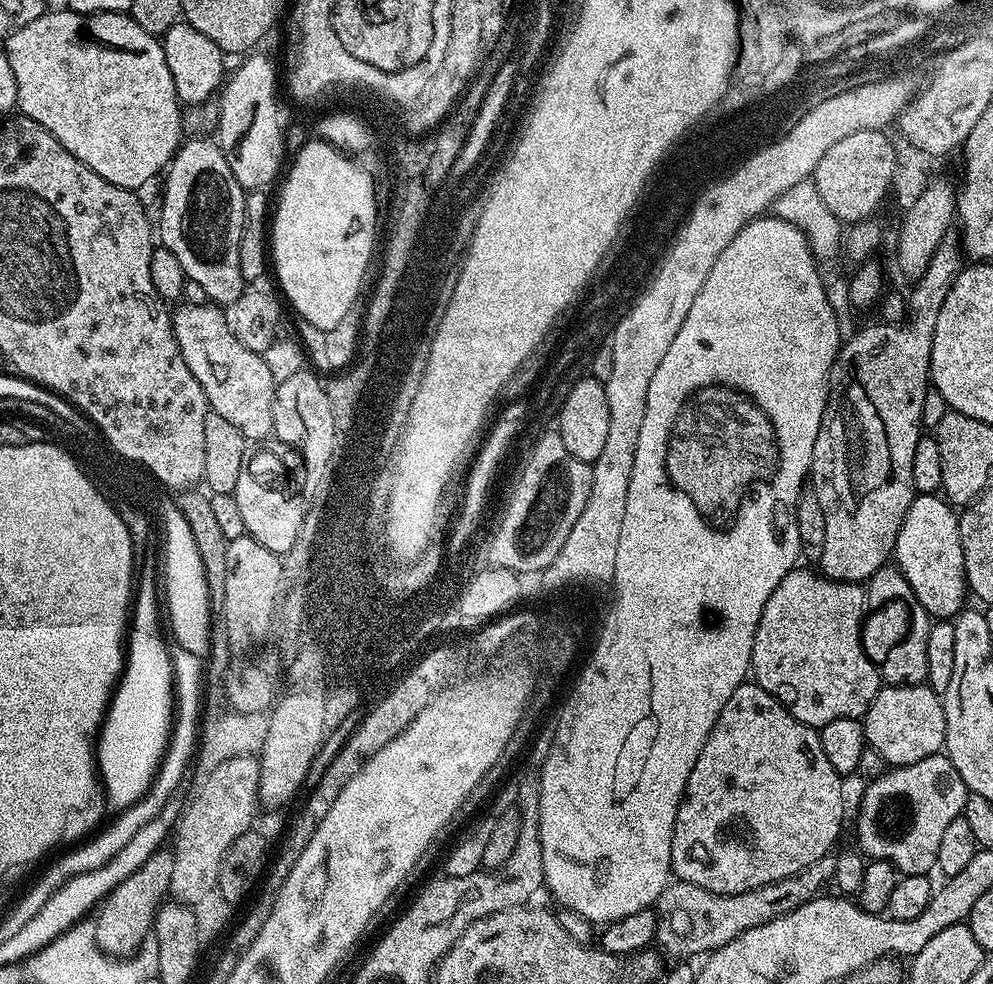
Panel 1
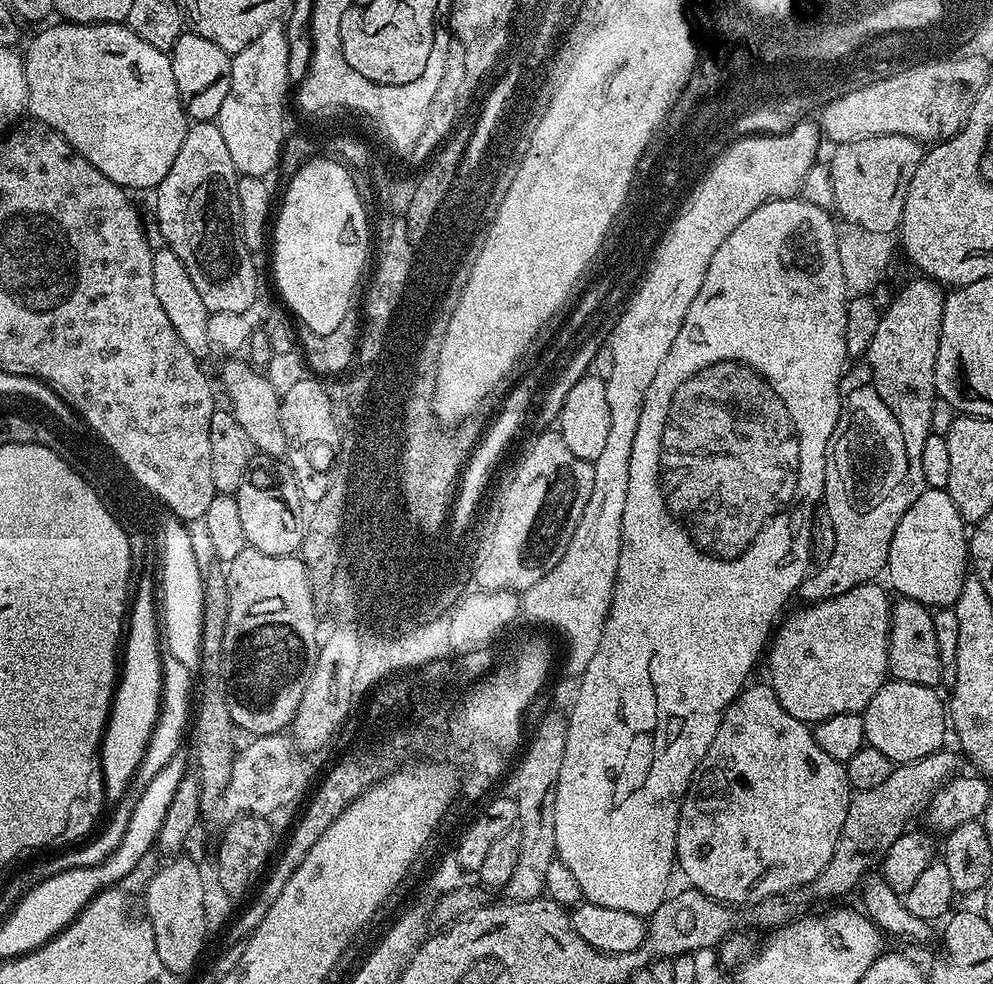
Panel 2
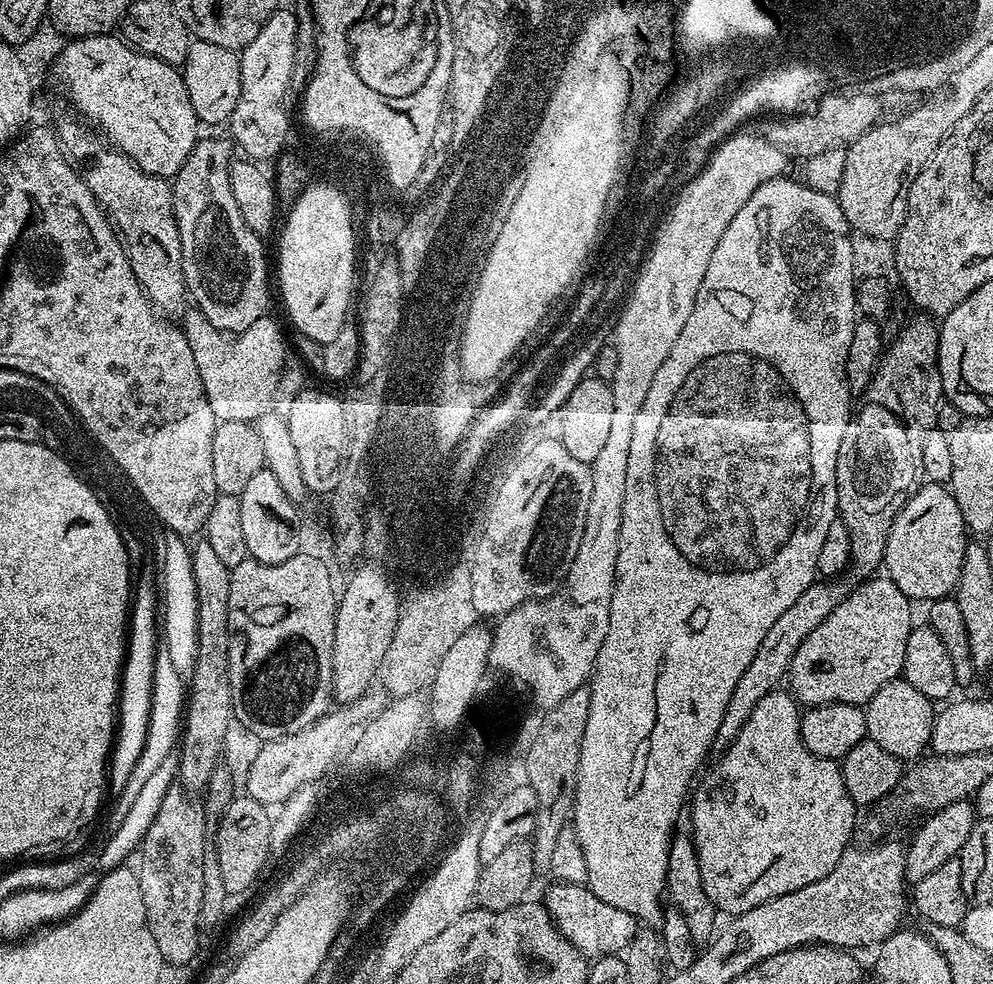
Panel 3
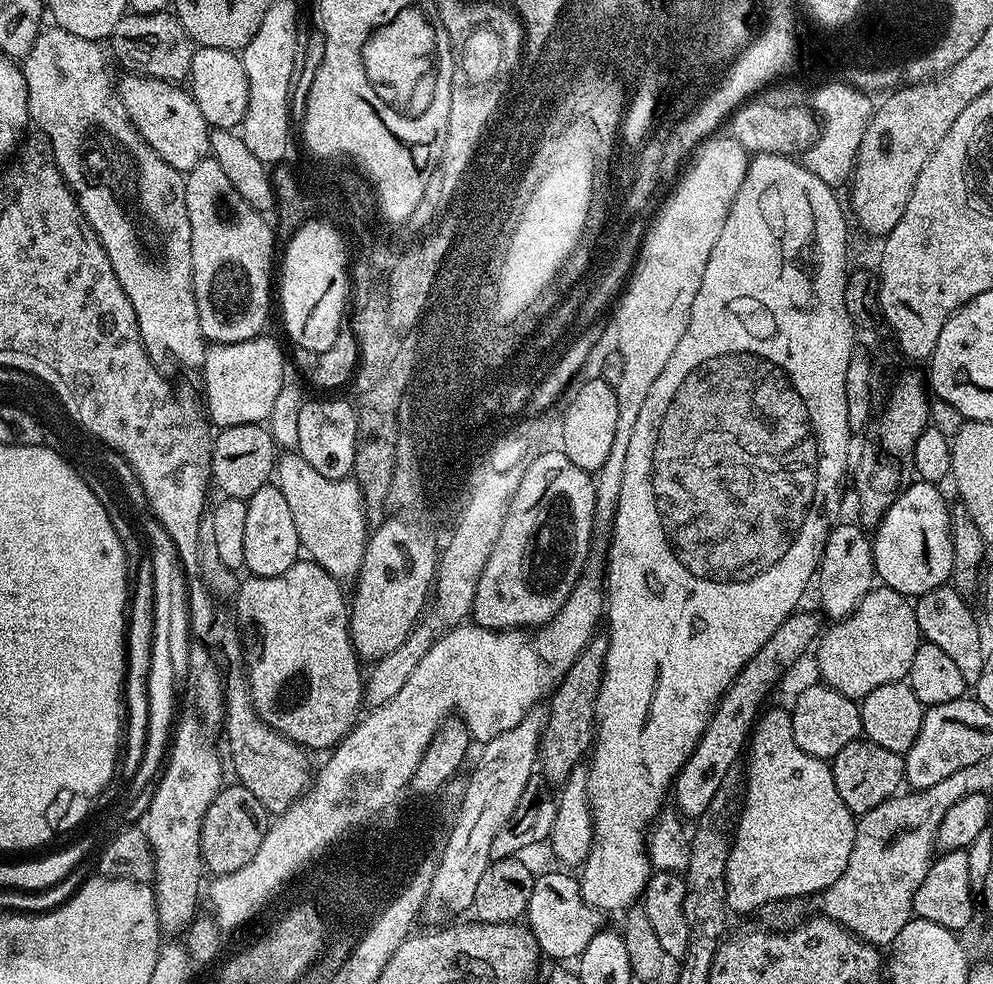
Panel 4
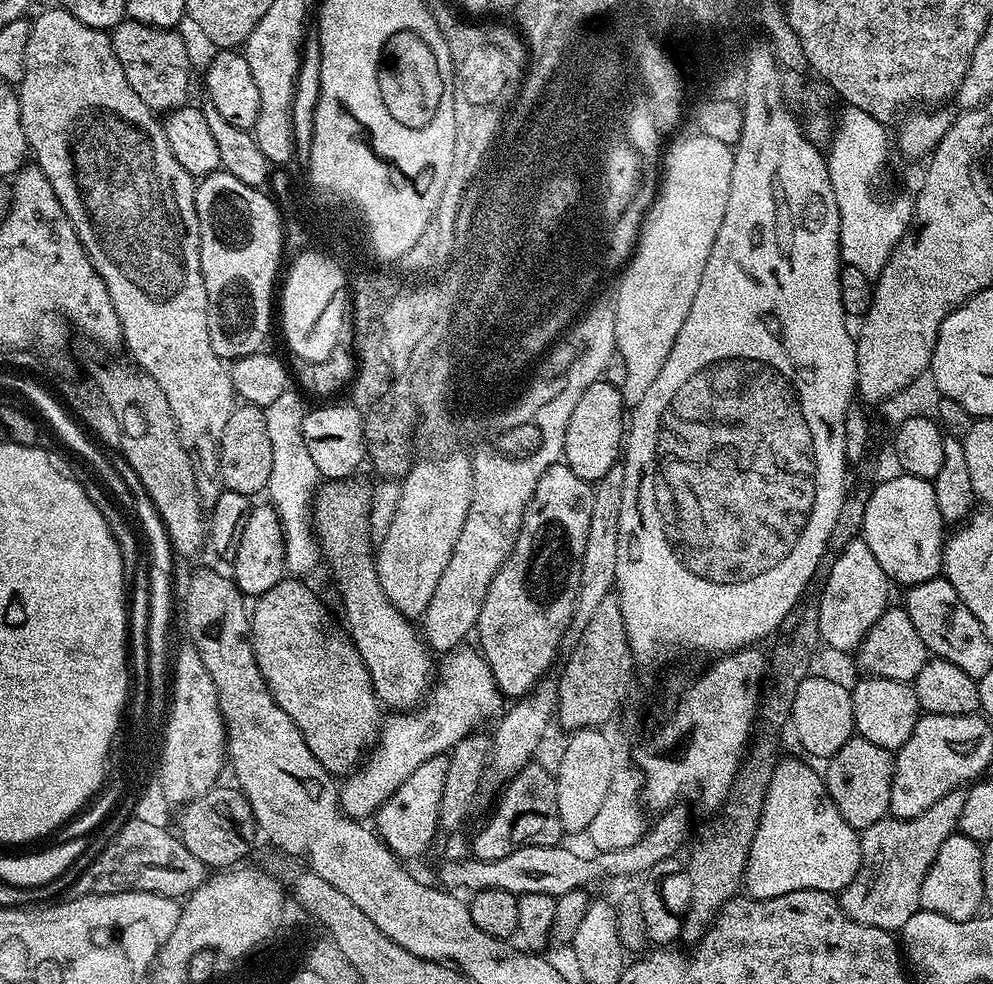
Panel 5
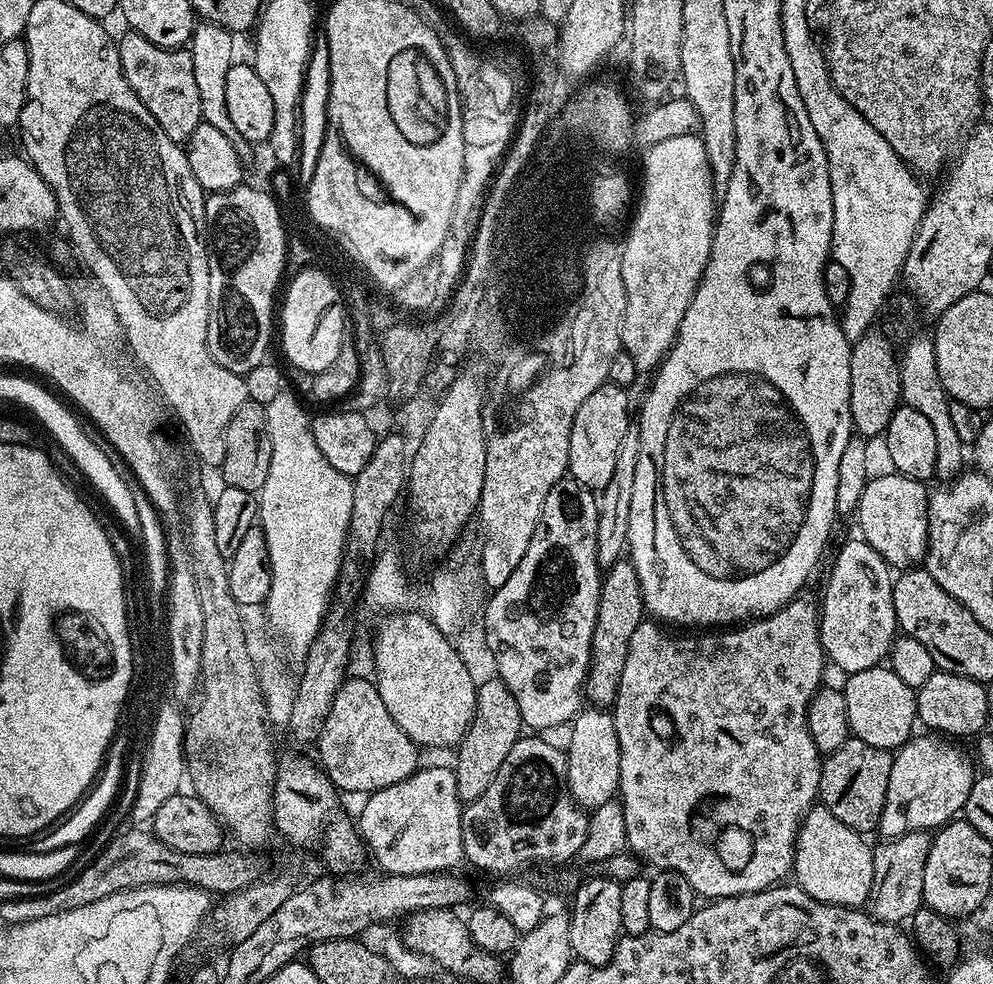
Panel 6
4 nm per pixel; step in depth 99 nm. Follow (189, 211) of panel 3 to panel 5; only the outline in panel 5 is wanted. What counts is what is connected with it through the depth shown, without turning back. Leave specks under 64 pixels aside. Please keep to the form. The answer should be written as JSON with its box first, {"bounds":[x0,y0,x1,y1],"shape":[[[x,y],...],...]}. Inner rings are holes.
{"bounds":[196,170,284,362],"shape":[[[217,170],[203,177],[196,186],[196,209],[200,227],[200,261],[202,262],[202,282],[206,282],[206,302],[208,303],[208,329],[210,346],[225,362],[235,362],[244,356],[261,351],[264,339],[272,328],[274,316],[274,296],[272,287],[277,287],[276,271],[282,261],[284,229],[280,222],[277,201],[258,188],[238,182],[234,174]]]}

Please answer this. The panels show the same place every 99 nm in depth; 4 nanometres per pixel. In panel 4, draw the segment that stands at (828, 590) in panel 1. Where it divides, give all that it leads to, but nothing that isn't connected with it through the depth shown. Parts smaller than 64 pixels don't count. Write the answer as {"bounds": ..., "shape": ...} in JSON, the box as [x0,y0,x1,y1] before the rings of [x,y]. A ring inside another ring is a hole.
{"bounds":[815,587,922,702],"shape":[[[873,587],[850,615],[835,621],[831,627],[829,632],[827,629],[819,637],[818,647],[815,649],[816,668],[820,671],[819,679],[838,690],[838,694],[846,694],[846,698],[859,702],[866,694],[870,694],[870,690],[878,690],[878,686],[907,681],[910,665],[914,663],[914,654],[918,654],[918,646],[922,643],[916,605],[909,597],[892,588]]]}

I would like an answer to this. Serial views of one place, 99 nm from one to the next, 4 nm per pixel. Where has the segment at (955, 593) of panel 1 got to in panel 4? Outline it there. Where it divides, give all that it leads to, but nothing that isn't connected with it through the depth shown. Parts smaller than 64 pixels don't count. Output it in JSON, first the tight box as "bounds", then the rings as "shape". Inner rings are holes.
{"bounds":[872,483,954,598],"shape":[[[909,483],[885,510],[884,515],[880,517],[879,524],[875,525],[872,540],[872,560],[876,564],[879,583],[909,598],[919,598],[925,596],[930,590],[945,587],[952,579],[952,567],[954,566],[952,514],[949,501],[944,501],[944,496],[940,493],[941,489],[937,485],[915,483],[912,485]]]}

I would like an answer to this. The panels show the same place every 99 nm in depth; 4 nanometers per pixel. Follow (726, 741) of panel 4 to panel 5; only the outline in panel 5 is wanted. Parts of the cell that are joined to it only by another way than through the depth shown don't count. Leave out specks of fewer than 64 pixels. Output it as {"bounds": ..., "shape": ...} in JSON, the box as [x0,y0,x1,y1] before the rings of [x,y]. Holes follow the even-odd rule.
{"bounds":[439,807,692,898],"shape":[[[673,807],[664,817],[647,829],[647,835],[637,839],[630,848],[612,849],[609,852],[597,851],[592,856],[579,856],[576,852],[560,844],[531,844],[522,846],[506,858],[497,860],[448,860],[440,868],[439,887],[453,894],[475,894],[482,890],[497,888],[512,892],[517,898],[526,894],[546,894],[553,898],[565,896],[570,890],[587,889],[595,880],[604,880],[607,876],[636,876],[647,874],[667,856],[672,856],[684,843],[689,843],[688,831],[692,820],[684,808]]]}

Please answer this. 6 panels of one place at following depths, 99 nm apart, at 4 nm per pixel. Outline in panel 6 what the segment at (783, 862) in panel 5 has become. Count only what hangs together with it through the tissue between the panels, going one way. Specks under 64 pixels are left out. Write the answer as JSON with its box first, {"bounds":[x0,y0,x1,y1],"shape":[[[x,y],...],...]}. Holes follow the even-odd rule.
{"bounds":[795,808,874,909],"shape":[[[809,808],[804,821],[800,823],[800,832],[796,835],[795,883],[818,902],[855,909],[867,905],[874,878],[874,858],[873,845],[864,840],[867,839],[861,833],[838,822],[838,818],[834,818],[828,808]]]}

